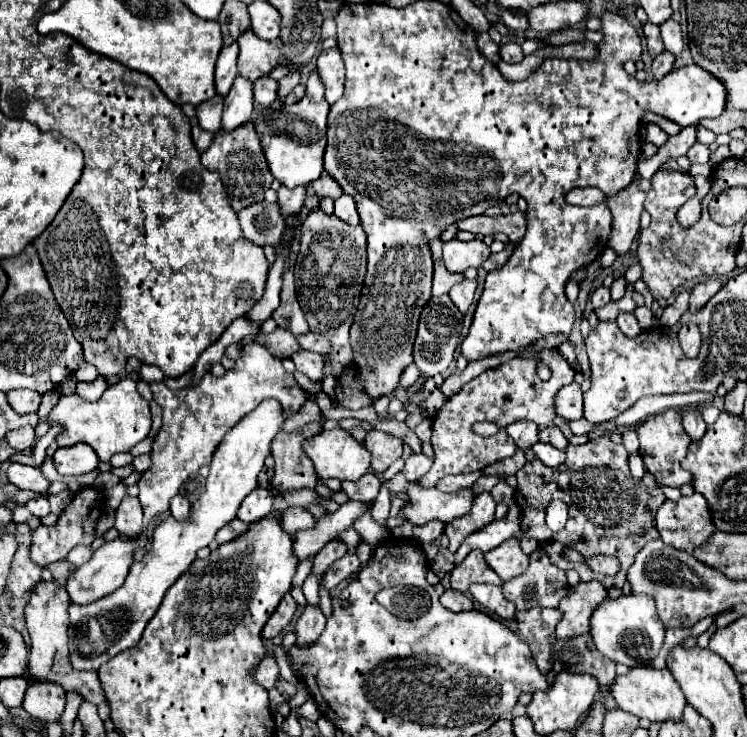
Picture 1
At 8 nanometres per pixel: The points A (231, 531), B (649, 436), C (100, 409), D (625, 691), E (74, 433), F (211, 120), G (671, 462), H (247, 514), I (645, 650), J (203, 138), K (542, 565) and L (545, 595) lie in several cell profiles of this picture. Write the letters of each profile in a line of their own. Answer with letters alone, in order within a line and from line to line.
A
B G
C E
D
F
H
I
J
K L

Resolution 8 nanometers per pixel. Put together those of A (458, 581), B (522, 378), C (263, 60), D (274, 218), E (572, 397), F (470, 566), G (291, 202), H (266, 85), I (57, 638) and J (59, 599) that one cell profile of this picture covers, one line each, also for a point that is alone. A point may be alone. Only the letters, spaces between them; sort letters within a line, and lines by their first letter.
A F
B
C
D
E
G
H
I J

